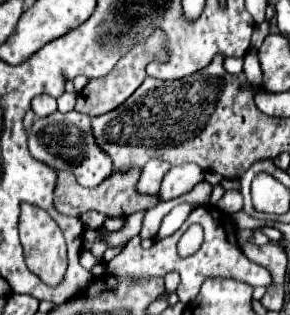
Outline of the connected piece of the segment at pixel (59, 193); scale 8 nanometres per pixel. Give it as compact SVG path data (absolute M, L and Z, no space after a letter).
M133 168L133 172L117 172L117 174L111 174L109 180L105 180L105 184L101 184L97 190L95 188L89 190L89 188L81 188L81 184L77 184L73 180L73 176L69 176L69 172L59 172L53 204L55 204L57 212L67 214L67 216L81 216L87 210L97 210L105 216L125 218L137 210L149 210L149 208L157 206L157 196L141 196L135 192L139 174L141 174L141 168Z

